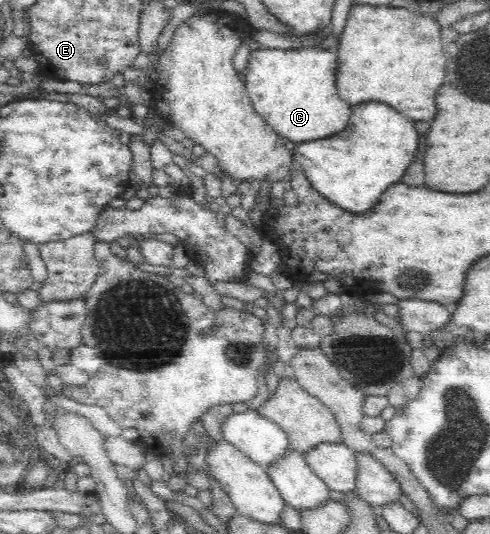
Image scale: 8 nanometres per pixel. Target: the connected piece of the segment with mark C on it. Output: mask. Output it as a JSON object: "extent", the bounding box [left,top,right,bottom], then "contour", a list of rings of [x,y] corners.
{"extent":[244,45,352,145],"contour":[[[317,45],[297,49],[257,49],[250,52],[244,87],[255,112],[276,134],[295,145],[321,141],[341,133],[349,124],[352,105],[338,93],[338,57]]]}

